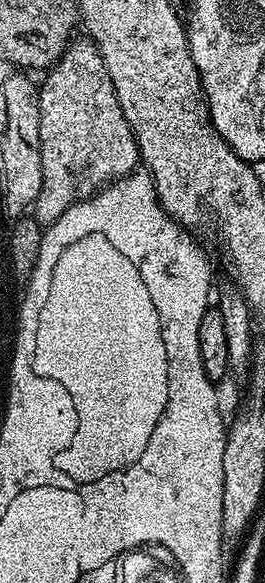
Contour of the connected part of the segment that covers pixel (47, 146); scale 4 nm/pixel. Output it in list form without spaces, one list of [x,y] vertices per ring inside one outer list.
[[[88,38],[74,39],[66,48],[64,54],[57,59],[56,64],[48,69],[45,85],[42,83],[39,88],[39,154],[41,155],[41,165],[43,166],[44,191],[41,194],[40,212],[41,220],[53,220],[61,209],[75,206],[81,200],[88,200],[96,195],[105,185],[112,181],[120,180],[133,172],[139,164],[139,153],[137,151],[137,140],[133,137],[131,126],[127,126],[127,118],[123,118],[123,106],[119,106],[119,98],[115,94],[115,86],[111,82],[111,74],[107,74],[107,66],[101,57],[101,51],[97,45]]]

